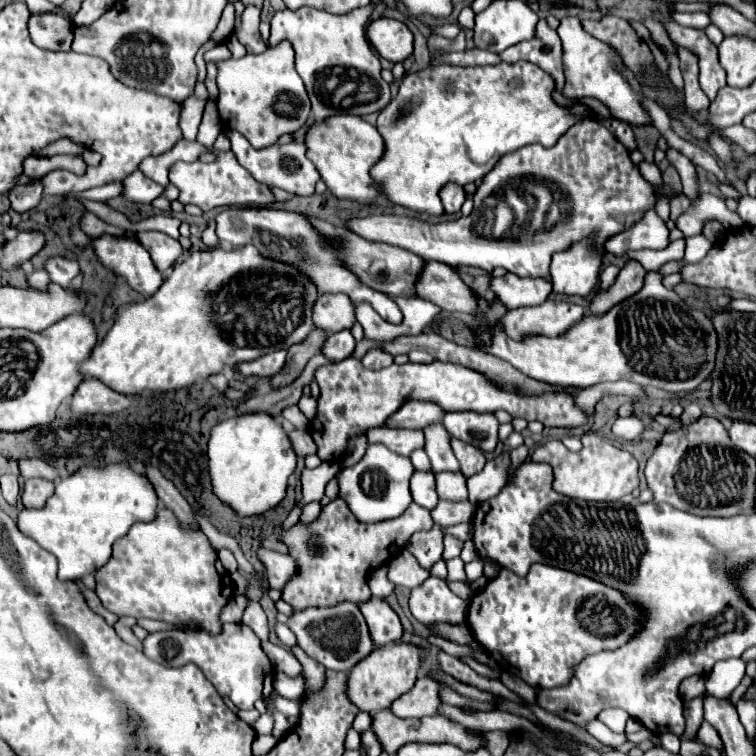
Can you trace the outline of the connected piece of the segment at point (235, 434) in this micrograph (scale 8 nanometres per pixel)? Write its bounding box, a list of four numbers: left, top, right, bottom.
[208,414,296,516]

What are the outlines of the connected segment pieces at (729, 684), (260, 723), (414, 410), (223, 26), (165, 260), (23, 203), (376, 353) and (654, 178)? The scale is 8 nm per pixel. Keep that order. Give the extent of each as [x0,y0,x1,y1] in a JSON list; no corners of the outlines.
[[706,660,744,698],[252,691,278,736],[384,402,444,428],[212,4,234,44],[136,232,184,274],[8,182,44,212],[360,348,394,370],[640,162,662,184]]

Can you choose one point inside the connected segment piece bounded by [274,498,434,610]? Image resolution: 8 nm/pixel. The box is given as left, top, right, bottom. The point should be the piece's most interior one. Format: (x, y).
(334, 554)

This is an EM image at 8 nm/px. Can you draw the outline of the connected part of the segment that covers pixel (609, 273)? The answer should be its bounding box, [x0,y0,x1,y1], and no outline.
[600,266,620,288]

